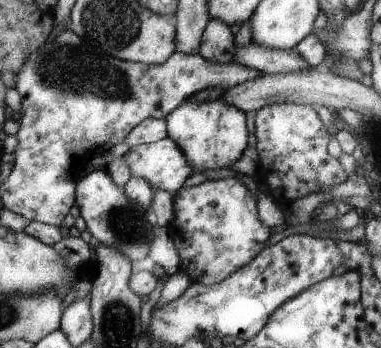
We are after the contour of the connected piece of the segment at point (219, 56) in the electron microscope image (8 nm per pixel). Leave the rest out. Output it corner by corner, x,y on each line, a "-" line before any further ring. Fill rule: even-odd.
210,19
202,34
199,55
212,63
230,63
236,51
230,26
222,20

